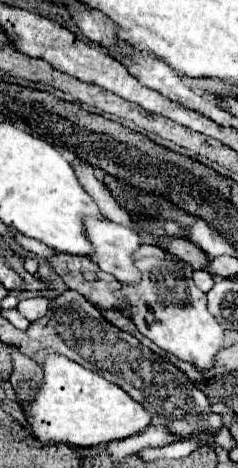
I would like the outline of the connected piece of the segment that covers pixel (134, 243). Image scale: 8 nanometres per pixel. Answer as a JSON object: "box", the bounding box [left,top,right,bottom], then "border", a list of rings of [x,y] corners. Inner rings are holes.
{"box":[86,217,140,285],"border":[[[86,217],[86,237],[94,245],[90,259],[120,283],[134,285],[140,281],[140,271],[134,267],[134,251],[140,247],[138,235],[108,219]]]}

